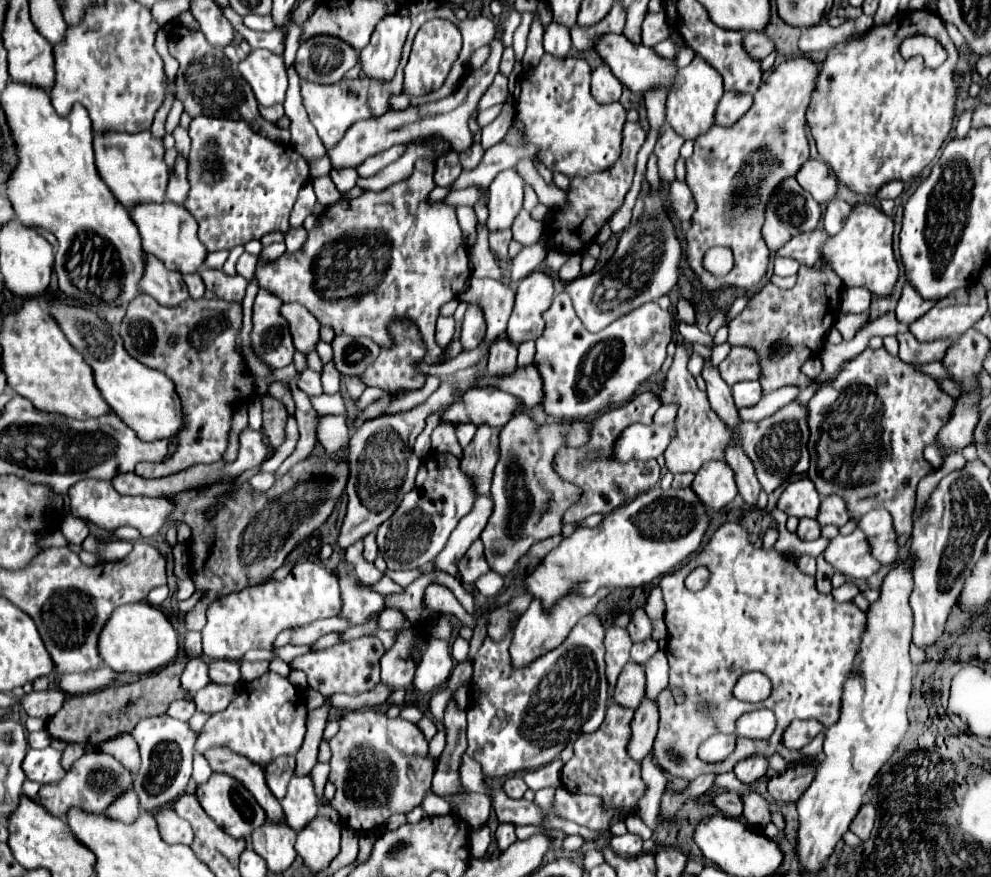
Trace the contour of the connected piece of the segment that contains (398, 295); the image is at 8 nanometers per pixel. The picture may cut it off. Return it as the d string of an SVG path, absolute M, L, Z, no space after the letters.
M417 162L411 178L389 186L383 192L365 192L355 200L341 200L329 206L321 216L317 226L309 232L309 240L295 254L283 254L273 264L257 266L255 278L259 286L271 286L283 302L299 302L321 324L327 324L335 334L347 336L367 336L381 348L391 348L393 338L389 326L395 320L411 320L425 344L423 360L437 364L443 348L435 346L435 320L443 304L457 300L469 282L469 254L465 250L465 240L455 218L455 208L443 202L429 204L425 198L435 188L433 182L435 166L431 162Z

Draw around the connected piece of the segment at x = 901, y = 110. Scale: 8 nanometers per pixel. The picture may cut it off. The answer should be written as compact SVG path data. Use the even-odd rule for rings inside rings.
M931 10L901 12L889 24L873 26L829 48L820 63L816 88L807 106L807 124L819 156L833 168L843 184L859 194L875 194L891 180L907 182L917 178L937 156L953 128L959 76L957 62L959 54L947 28ZM913 34L939 34L939 42L949 52L945 64L931 70L923 66L921 58L903 60L899 44Z

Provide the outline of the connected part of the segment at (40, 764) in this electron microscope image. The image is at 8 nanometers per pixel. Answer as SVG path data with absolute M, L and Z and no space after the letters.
M51 746L43 750L29 750L23 760L23 772L29 780L39 784L59 782L65 776L61 766L61 752Z

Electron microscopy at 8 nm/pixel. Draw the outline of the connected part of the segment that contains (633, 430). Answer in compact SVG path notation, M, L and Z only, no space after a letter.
M631 424L627 426L619 438L615 440L615 450L611 456L619 462L629 460L651 460L665 452L667 442L671 440L673 424L671 426L657 426L657 424Z

